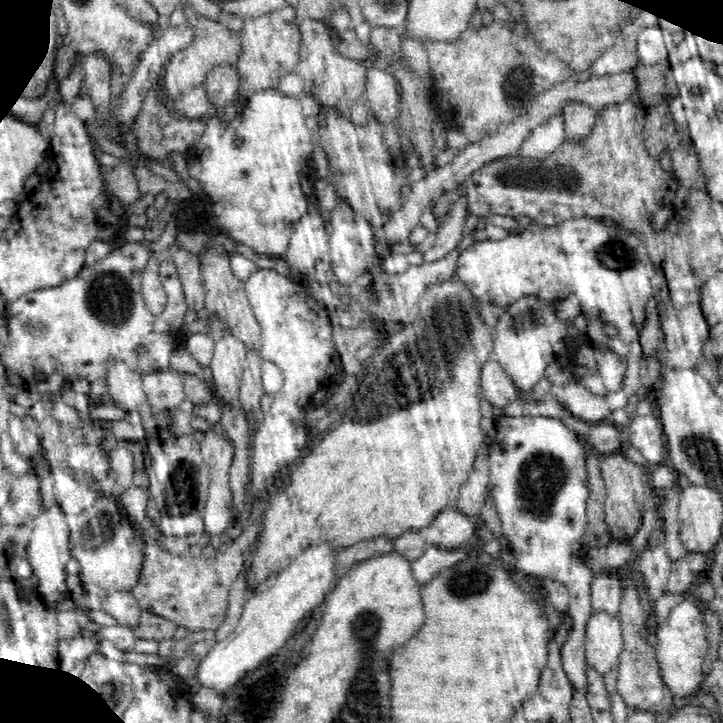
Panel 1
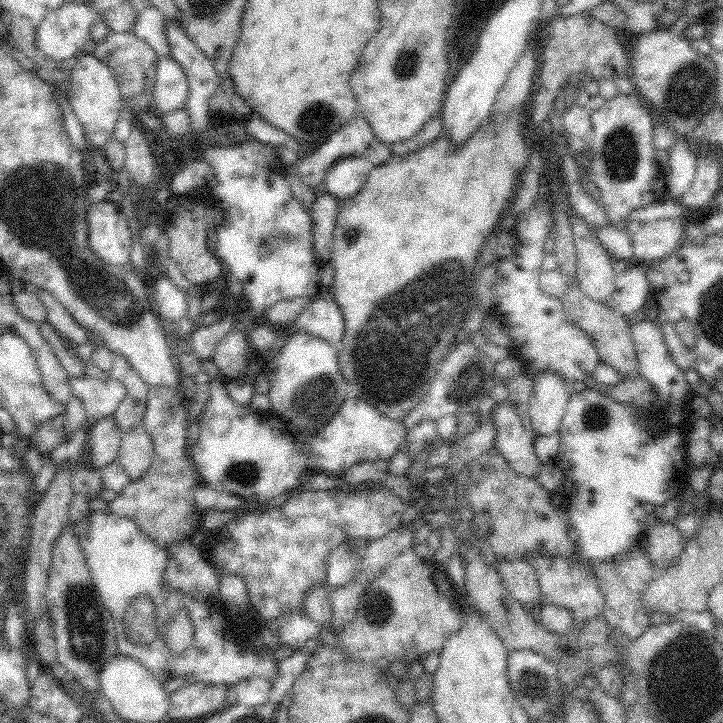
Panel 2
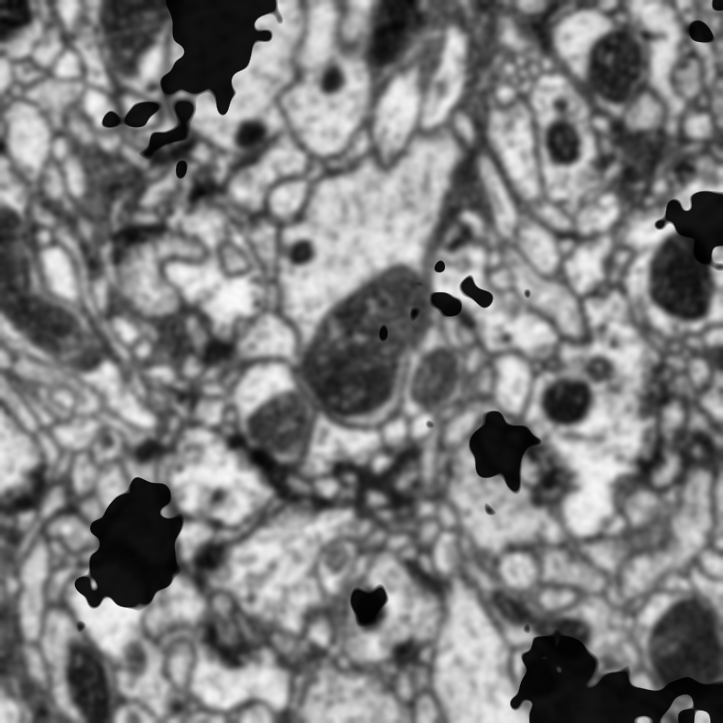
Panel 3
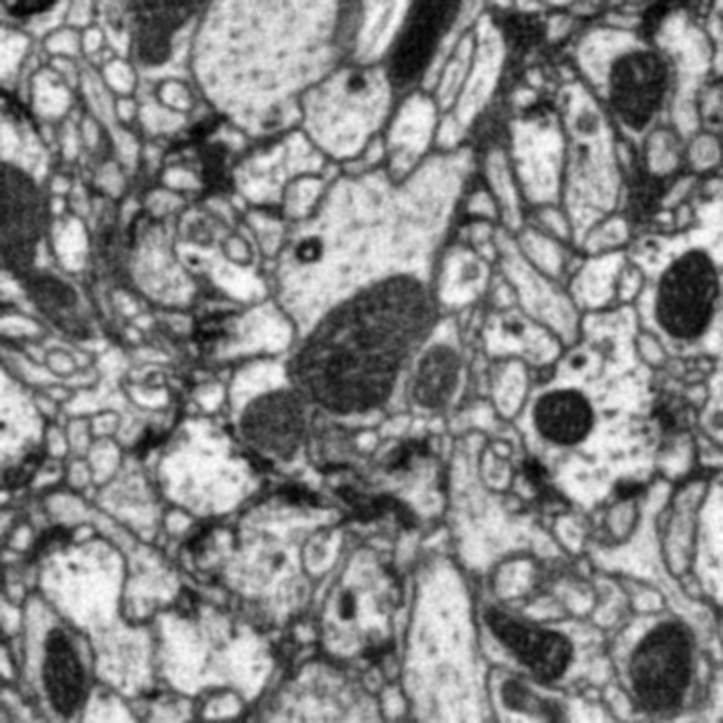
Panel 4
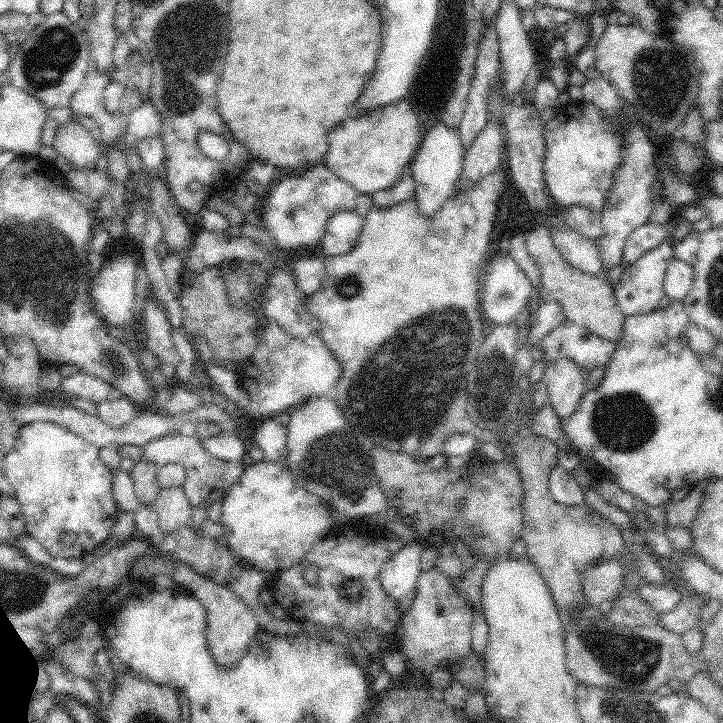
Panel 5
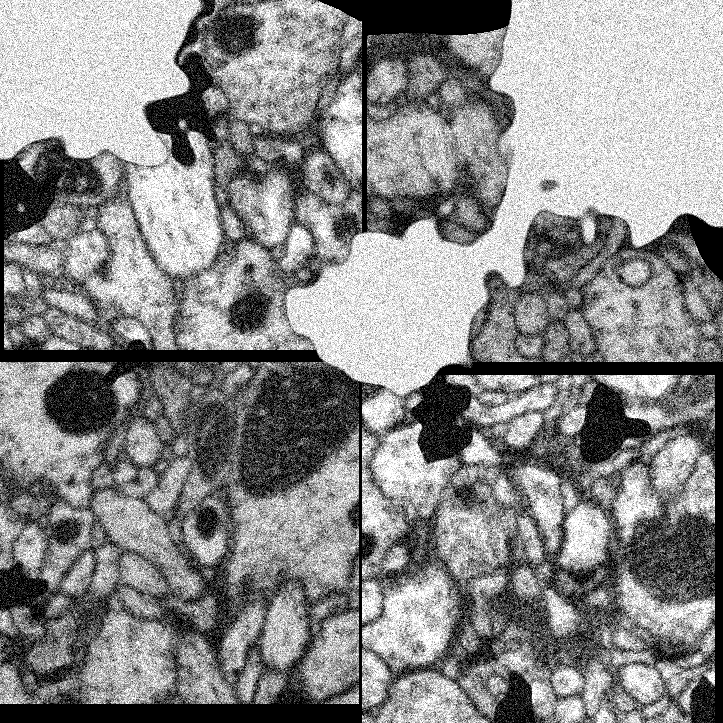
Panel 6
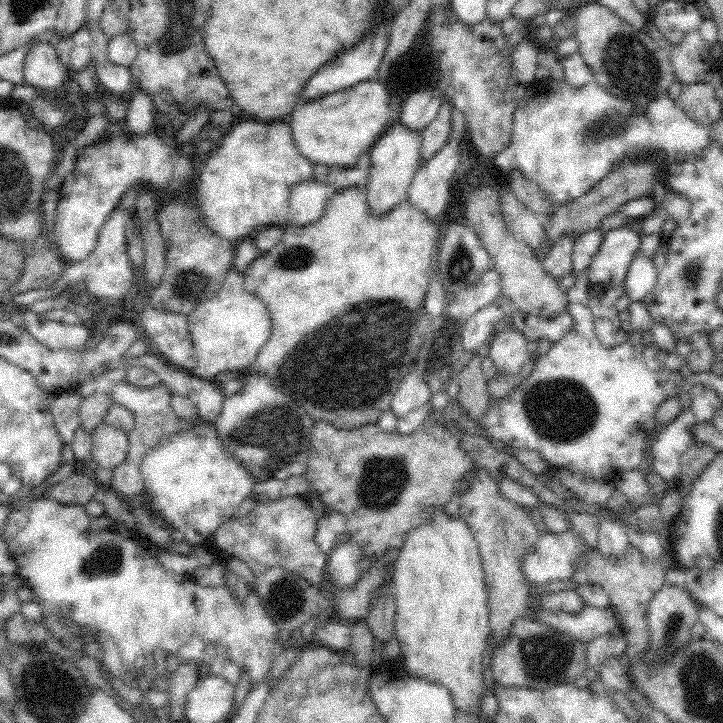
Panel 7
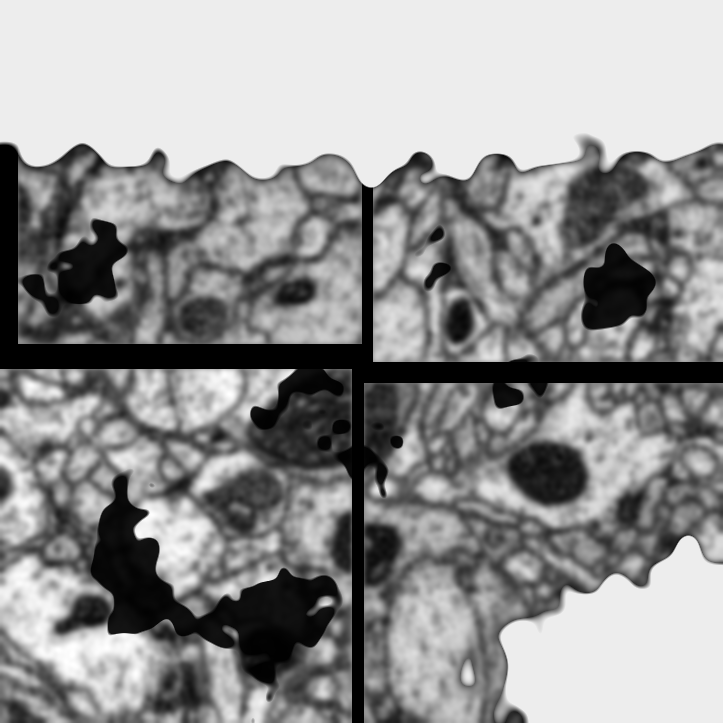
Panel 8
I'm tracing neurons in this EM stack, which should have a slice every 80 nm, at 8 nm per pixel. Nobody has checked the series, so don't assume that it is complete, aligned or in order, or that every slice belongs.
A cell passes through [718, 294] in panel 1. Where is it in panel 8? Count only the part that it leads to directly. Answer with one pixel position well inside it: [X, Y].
[92, 507]

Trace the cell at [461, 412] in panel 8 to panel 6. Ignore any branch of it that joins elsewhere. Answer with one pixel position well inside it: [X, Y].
[162, 497]

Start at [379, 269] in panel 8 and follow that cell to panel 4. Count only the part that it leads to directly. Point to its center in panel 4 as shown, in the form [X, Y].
[410, 135]

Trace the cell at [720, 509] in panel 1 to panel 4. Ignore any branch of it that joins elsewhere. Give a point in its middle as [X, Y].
[69, 241]

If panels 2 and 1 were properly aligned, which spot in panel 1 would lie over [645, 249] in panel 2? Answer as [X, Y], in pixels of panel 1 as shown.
[174, 387]

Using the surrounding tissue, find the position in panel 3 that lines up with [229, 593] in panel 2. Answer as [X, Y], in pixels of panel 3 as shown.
[221, 620]

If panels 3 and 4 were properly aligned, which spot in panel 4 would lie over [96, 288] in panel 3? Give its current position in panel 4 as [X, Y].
[103, 265]

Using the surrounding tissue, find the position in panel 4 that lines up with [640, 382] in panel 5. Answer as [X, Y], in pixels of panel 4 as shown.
[585, 378]

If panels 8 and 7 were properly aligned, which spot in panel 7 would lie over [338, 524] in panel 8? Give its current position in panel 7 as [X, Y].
[357, 467]

